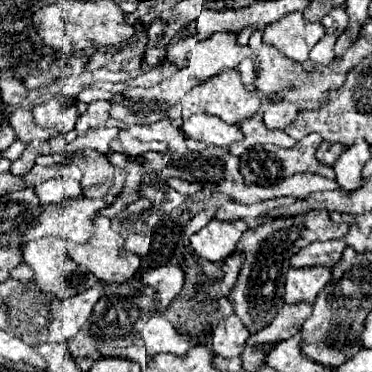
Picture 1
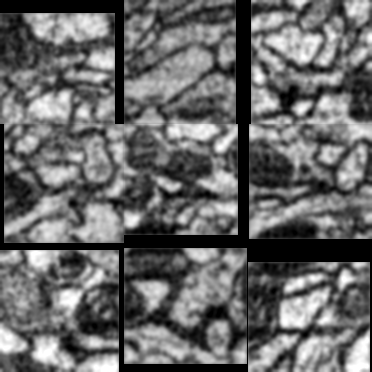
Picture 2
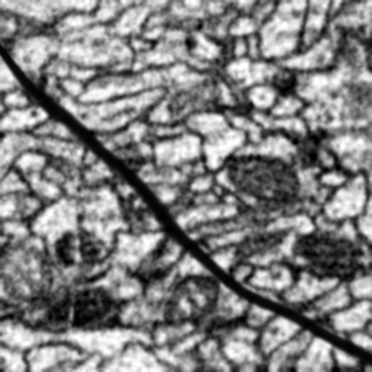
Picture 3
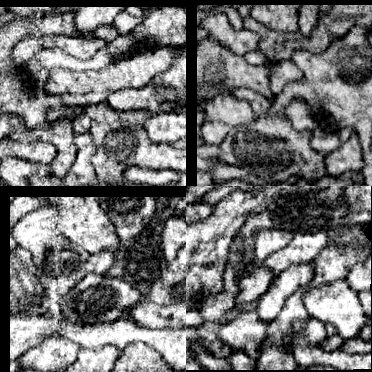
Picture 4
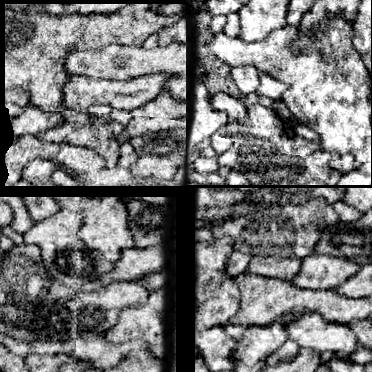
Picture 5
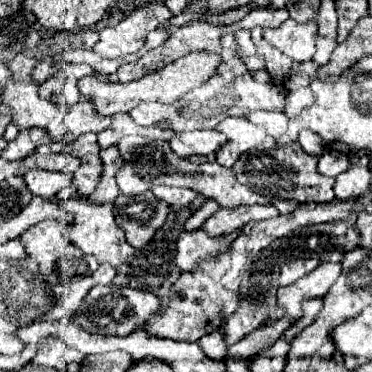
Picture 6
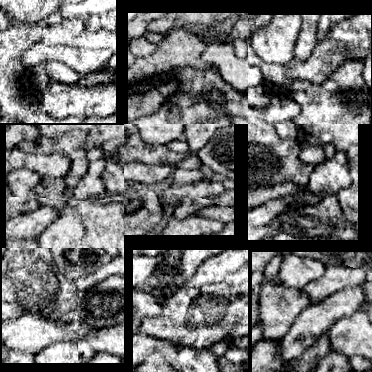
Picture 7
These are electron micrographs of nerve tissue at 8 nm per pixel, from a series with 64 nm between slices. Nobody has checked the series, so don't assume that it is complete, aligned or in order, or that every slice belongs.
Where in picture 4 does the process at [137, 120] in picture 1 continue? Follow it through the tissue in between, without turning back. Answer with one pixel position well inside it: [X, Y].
[80, 89]

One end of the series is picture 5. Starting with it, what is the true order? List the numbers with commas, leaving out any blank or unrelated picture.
5, 3, 7, 4, 6, 2, 1

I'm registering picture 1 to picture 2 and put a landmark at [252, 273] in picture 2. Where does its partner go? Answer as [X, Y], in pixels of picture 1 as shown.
[256, 247]

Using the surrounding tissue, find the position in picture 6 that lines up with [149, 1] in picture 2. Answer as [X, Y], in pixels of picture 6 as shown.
[161, 2]

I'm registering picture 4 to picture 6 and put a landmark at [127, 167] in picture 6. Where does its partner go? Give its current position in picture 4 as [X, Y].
[106, 152]

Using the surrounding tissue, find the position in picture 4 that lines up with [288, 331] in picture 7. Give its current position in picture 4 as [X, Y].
[256, 298]

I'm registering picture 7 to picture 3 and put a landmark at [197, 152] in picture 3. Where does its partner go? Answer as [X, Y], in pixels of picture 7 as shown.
[178, 128]

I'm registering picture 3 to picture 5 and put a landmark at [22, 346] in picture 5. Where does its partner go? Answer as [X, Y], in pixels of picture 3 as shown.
[20, 341]

